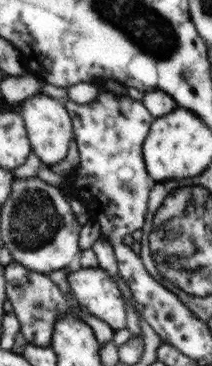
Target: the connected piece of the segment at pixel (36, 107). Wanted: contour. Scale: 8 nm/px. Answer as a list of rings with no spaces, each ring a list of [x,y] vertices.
[[[34,95],[24,99],[16,109],[22,115],[31,150],[44,165],[52,167],[55,163],[64,160],[73,138],[73,124],[65,103],[51,96]]]

